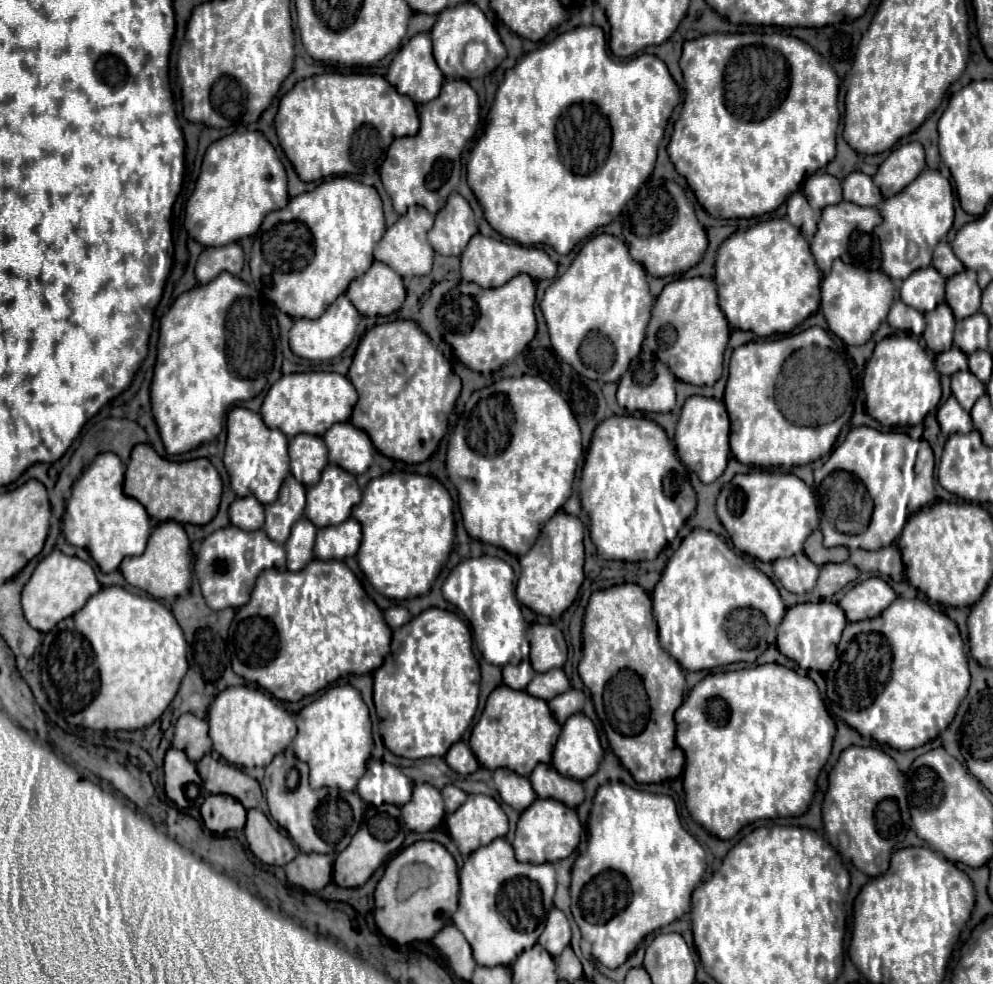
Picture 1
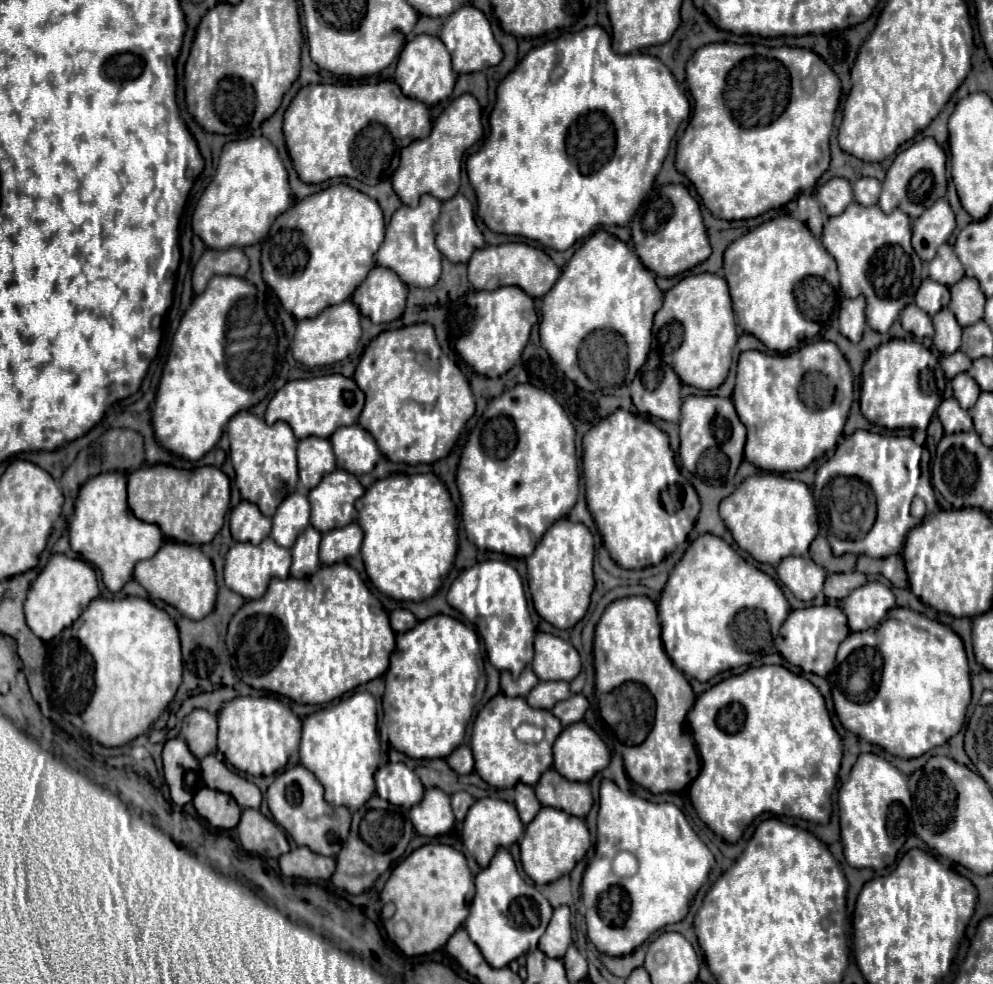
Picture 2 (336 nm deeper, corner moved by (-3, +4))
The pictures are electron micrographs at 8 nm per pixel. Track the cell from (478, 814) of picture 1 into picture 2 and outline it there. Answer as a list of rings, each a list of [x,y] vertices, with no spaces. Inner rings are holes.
[[[480,798],[472,804],[472,808],[466,814],[464,828],[462,828],[462,840],[464,840],[466,850],[484,868],[492,860],[496,848],[508,848],[510,844],[518,842],[522,832],[524,832],[524,824],[512,804],[498,800],[498,798]]]

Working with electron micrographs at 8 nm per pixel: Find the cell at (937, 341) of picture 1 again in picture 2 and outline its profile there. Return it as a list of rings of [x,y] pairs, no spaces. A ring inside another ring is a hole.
[[[942,308],[936,316],[932,316],[934,322],[934,346],[940,350],[940,354],[948,356],[960,348],[960,336],[962,328],[956,324],[956,318],[948,308]]]

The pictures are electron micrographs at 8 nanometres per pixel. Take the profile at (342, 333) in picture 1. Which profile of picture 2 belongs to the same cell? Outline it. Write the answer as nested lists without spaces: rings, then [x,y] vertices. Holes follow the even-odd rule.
[[[344,300],[342,304],[328,306],[316,318],[300,320],[296,324],[292,354],[298,362],[306,366],[326,366],[348,358],[356,350],[358,340],[360,340],[360,310],[356,308],[356,304],[352,304],[352,300]]]

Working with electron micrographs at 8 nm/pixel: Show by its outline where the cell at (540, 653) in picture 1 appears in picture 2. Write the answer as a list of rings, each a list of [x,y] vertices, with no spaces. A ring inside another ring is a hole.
[[[538,632],[534,640],[532,668],[540,680],[572,682],[582,666],[578,650],[570,642],[546,632]]]

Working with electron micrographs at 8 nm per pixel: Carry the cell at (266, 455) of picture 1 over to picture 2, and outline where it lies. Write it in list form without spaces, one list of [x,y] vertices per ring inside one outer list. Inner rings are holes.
[[[238,412],[226,426],[230,438],[230,456],[236,470],[236,486],[244,500],[256,504],[260,512],[272,516],[278,504],[296,490],[298,468],[296,468],[296,436],[284,422],[268,426],[262,418],[252,412]]]

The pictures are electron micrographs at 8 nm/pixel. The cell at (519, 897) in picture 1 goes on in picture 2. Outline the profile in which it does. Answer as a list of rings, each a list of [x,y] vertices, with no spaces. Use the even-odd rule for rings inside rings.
[[[498,848],[492,862],[476,874],[476,894],[470,902],[470,914],[464,928],[488,964],[492,968],[504,968],[512,960],[536,948],[550,916],[552,906],[546,896],[534,884],[526,884],[518,874],[510,852],[506,848]]]

